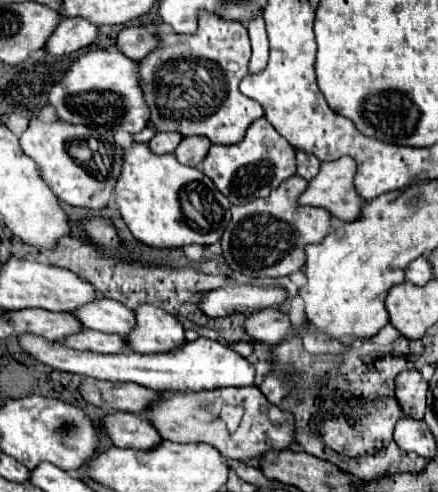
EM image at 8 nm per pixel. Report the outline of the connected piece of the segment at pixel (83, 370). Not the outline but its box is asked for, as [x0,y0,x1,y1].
[17,332,255,392]

